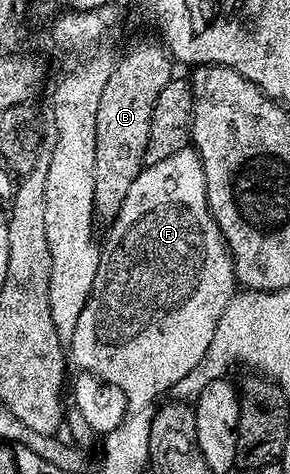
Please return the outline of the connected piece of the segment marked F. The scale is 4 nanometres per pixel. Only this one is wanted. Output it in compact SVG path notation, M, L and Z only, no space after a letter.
M187 146L172 158L164 158L164 162L143 167L109 228L106 244L104 240L98 254L96 282L76 324L68 356L121 385L132 398L134 412L144 412L157 396L165 392L167 395L206 356L220 314L224 314L236 291L234 261L210 213L204 166L193 147Z

